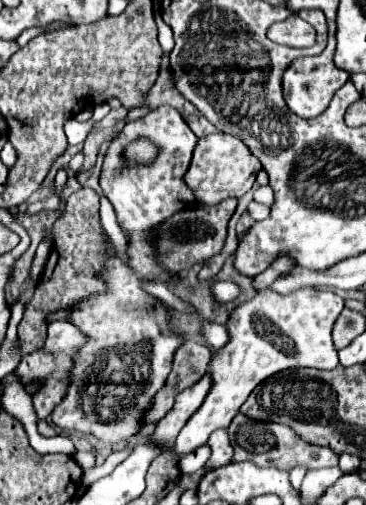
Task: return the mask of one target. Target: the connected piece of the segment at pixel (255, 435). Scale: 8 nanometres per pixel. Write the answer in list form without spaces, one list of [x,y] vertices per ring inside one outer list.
[[[238,414],[232,422],[232,444],[234,444],[234,462],[254,462],[256,466],[278,466],[280,470],[290,472],[294,466],[304,466],[306,470],[338,466],[338,456],[320,446],[310,446],[294,438],[294,432],[288,426],[274,422],[256,422],[244,414]]]

